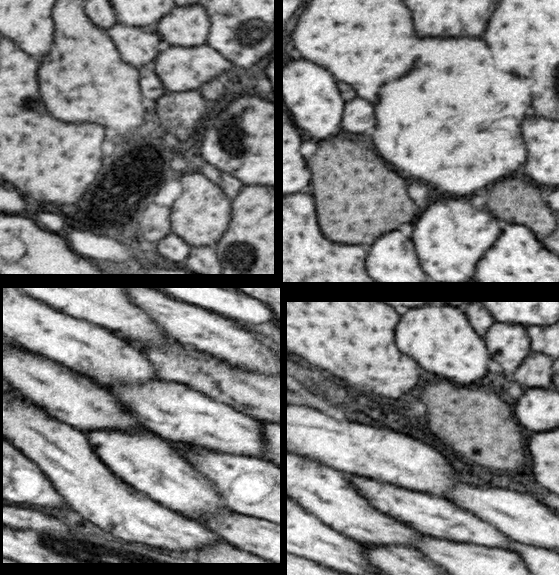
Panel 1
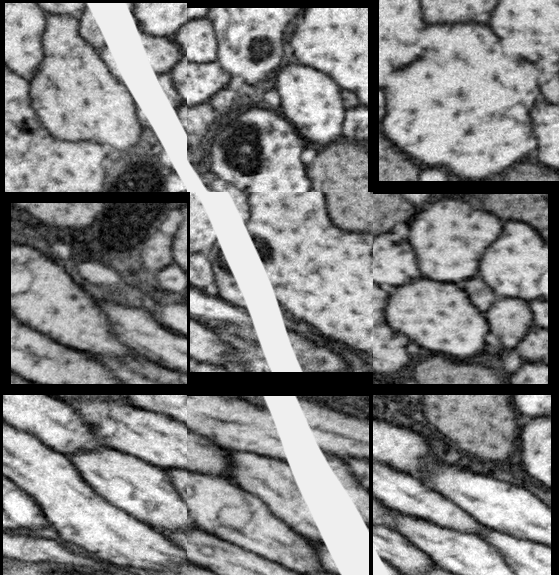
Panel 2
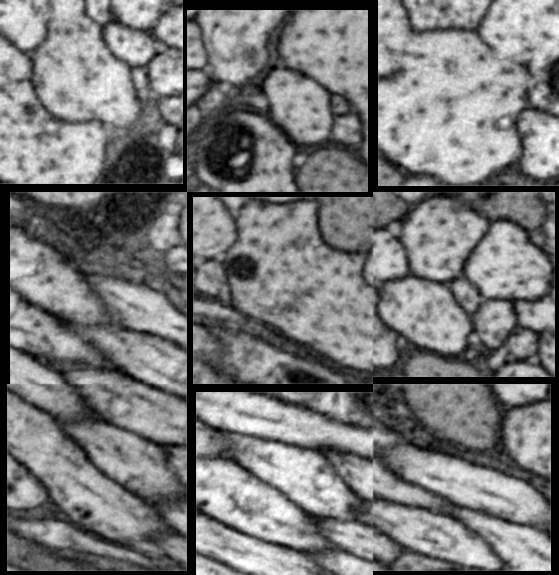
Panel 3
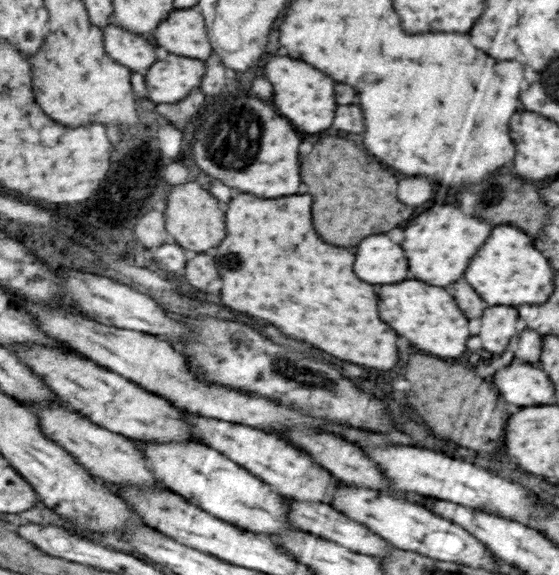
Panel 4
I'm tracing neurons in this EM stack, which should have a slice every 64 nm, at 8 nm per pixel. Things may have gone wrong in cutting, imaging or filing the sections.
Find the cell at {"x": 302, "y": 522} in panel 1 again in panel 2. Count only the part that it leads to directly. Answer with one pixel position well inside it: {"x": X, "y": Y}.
{"x": 215, "y": 504}

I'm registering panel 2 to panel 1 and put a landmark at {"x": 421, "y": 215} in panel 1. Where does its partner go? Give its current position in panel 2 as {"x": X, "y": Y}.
{"x": 420, "y": 216}

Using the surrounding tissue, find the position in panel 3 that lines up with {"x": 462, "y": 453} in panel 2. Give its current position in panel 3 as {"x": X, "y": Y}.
{"x": 450, "y": 443}

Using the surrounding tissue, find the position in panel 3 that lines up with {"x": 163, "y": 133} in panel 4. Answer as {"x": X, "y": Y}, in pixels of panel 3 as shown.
{"x": 159, "y": 125}

